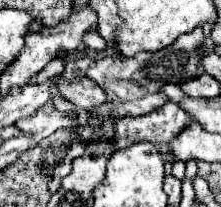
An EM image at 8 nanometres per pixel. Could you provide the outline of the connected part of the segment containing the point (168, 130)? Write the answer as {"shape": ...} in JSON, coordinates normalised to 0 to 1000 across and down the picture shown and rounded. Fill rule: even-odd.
{"shape":[[[783,488],[665,556],[548,565],[529,575],[529,720],[620,681],[692,681],[719,700],[774,691],[864,585],[873,565]]]}

